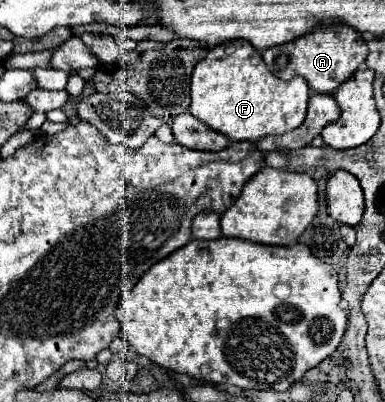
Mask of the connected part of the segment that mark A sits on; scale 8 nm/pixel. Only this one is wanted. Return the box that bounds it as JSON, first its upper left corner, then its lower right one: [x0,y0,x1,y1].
[263,23,367,93]

